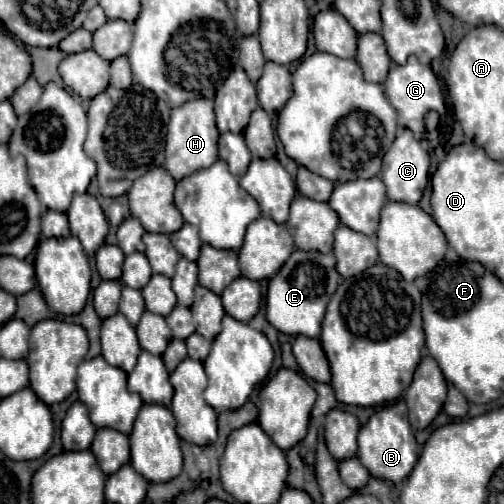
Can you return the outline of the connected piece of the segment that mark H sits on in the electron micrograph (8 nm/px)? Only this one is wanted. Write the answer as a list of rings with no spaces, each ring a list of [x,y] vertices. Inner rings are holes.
[[[196,98],[194,102],[184,102],[178,108],[172,108],[168,132],[166,132],[166,164],[164,168],[170,172],[174,180],[182,180],[206,166],[212,166],[218,160],[218,128],[214,122],[214,102],[208,98]]]

